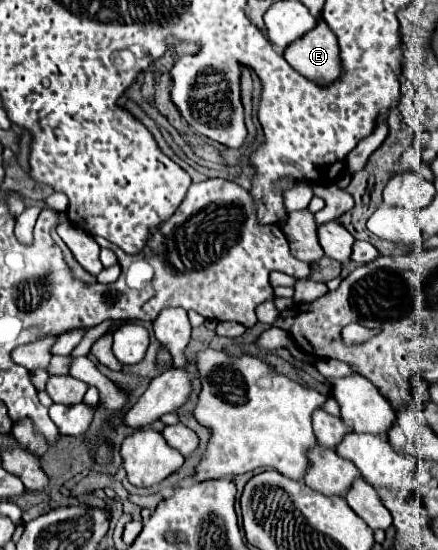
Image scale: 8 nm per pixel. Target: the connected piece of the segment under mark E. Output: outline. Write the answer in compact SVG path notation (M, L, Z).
M321 21L303 39L297 39L293 45L289 45L283 57L297 73L323 87L335 83L341 75L337 37L325 25L325 21Z

